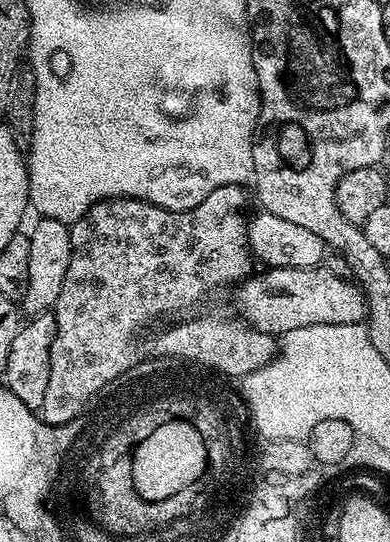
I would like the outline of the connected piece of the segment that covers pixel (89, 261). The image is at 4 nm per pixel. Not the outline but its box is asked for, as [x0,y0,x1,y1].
[38,185,278,425]

